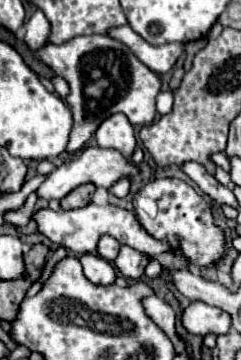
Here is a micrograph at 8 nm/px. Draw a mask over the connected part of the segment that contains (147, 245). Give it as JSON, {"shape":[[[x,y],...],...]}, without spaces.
{"shape":[[[88,203],[86,207],[80,207],[80,209],[74,209],[74,211],[62,211],[62,213],[52,211],[52,209],[46,207],[46,209],[34,211],[32,213],[32,221],[36,221],[36,225],[38,225],[42,235],[46,235],[52,243],[62,245],[64,249],[68,249],[74,255],[94,253],[96,245],[98,245],[98,239],[102,235],[110,235],[116,241],[120,241],[122,245],[130,245],[136,251],[142,251],[144,255],[150,255],[150,257],[156,257],[156,255],[160,255],[164,251],[170,251],[168,243],[162,243],[162,241],[150,237],[140,227],[140,223],[136,221],[132,211],[116,207],[116,205],[94,205],[94,203]]]}

